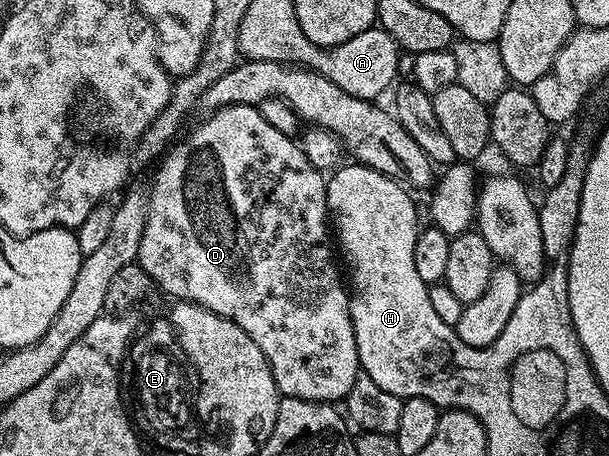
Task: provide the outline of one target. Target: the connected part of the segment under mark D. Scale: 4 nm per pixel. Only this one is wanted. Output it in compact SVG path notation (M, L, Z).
M224 106L221 110L212 111L206 118L209 119L199 123L189 135L186 133L160 159L156 167L158 170L153 178L153 191L150 189L147 194L149 214L145 218L143 240L139 240L136 263L143 268L143 272L147 272L147 276L151 276L158 291L161 289L163 293L170 294L170 299L194 302L239 324L239 328L243 328L243 332L247 332L247 336L251 336L251 340L259 344L259 352L263 352L275 376L277 389L284 397L308 402L340 403L340 398L341 401L348 399L355 380L362 373L362 368L359 343L355 340L357 330L351 324L349 311L351 294L342 271L341 274L337 271L338 259L335 257L335 246L331 241L331 219L325 203L326 175L310 164L300 145L290 135L279 132L279 128L274 128L272 124L267 124L267 120L256 106Z

